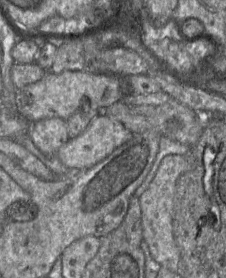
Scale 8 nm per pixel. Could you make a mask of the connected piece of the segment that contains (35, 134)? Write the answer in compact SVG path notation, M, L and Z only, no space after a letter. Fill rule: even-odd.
M57 117L33 123L29 135L34 145L48 155L56 155L70 140L67 121Z

